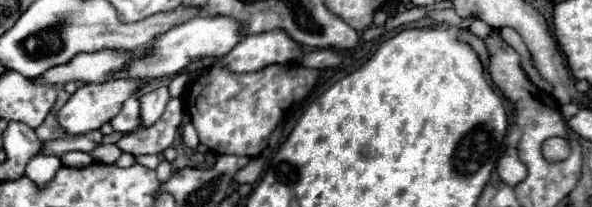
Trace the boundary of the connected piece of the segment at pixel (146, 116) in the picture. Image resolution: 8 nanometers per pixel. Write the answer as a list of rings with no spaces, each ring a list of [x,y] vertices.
[[[160,86],[154,92],[148,92],[148,94],[140,96],[140,102],[142,102],[142,126],[154,124],[162,116],[168,100],[170,100],[170,94],[168,94],[166,86]]]

